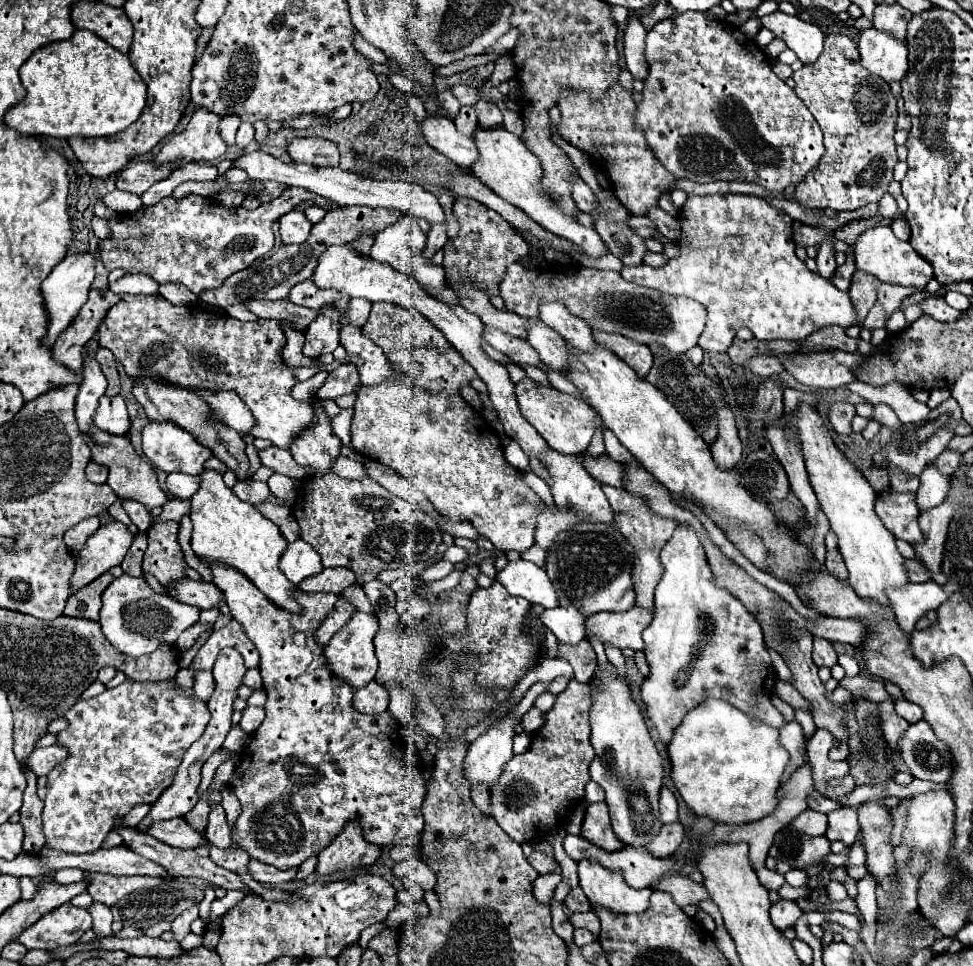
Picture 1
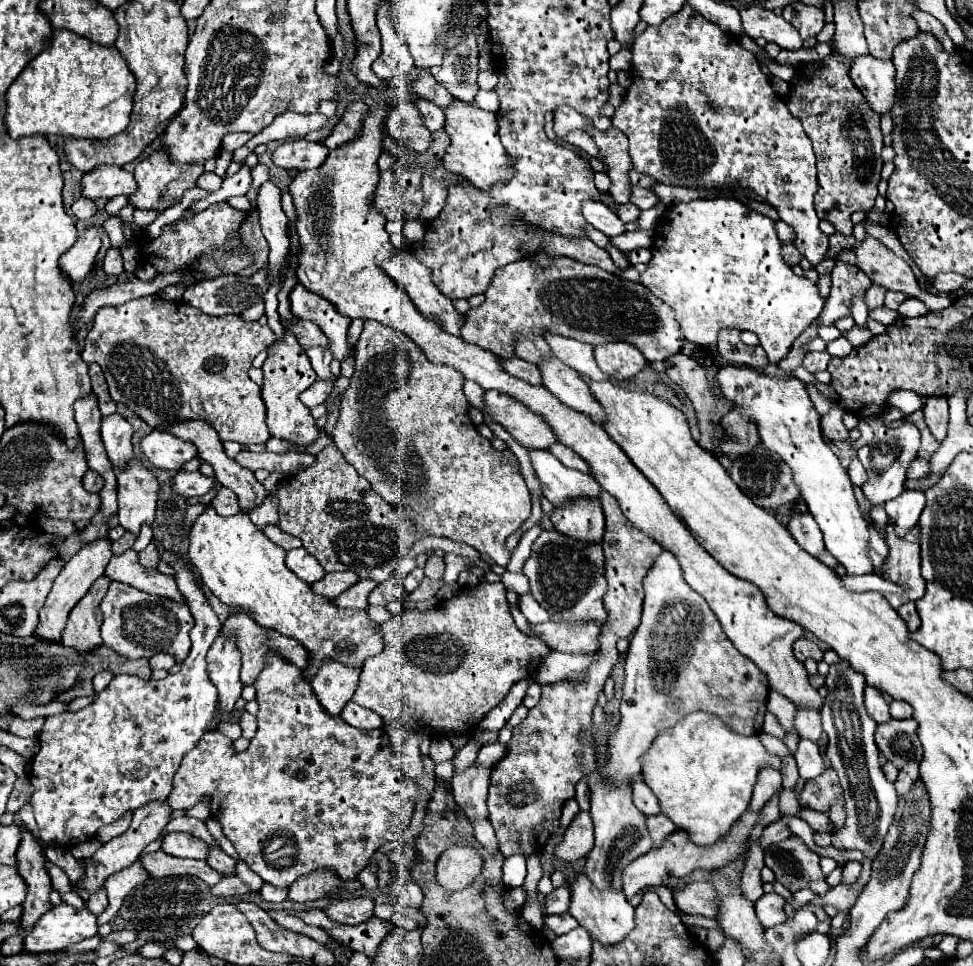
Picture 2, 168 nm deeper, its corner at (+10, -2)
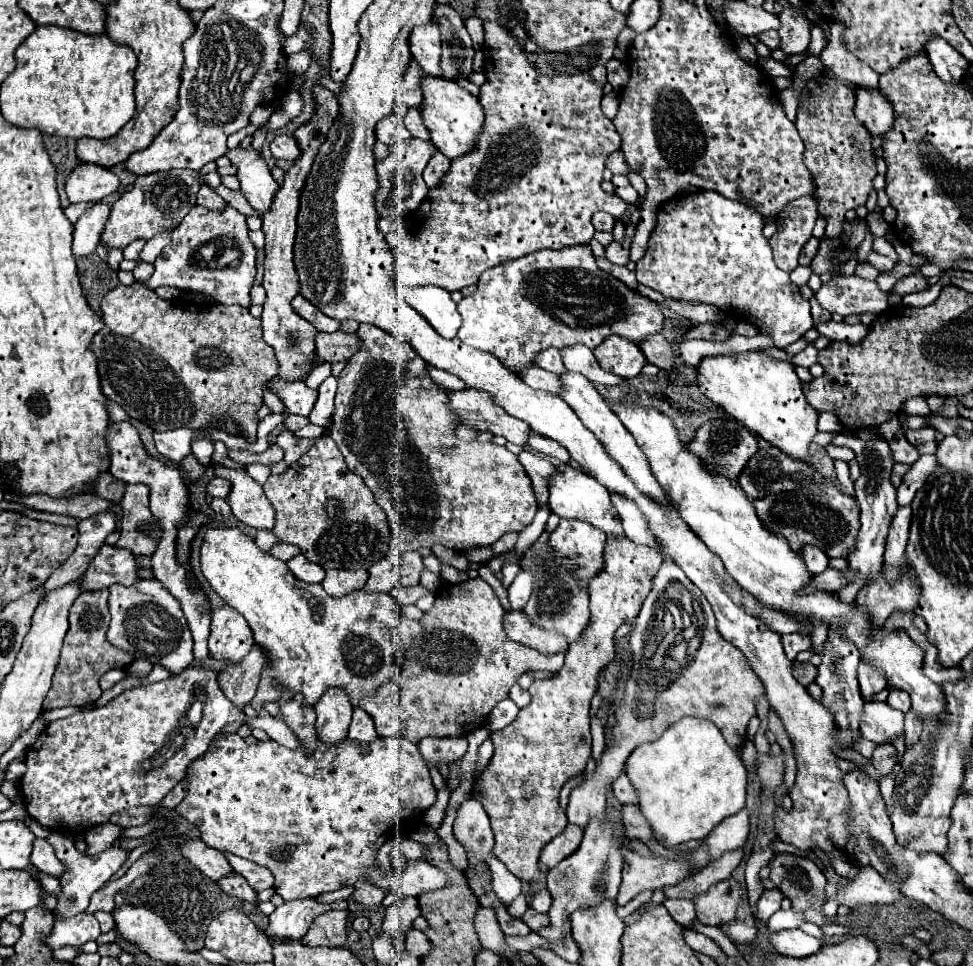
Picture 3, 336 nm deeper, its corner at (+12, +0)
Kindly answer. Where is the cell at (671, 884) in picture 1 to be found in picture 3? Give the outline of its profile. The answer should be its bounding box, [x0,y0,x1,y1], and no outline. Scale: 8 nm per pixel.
[692,878,744,926]

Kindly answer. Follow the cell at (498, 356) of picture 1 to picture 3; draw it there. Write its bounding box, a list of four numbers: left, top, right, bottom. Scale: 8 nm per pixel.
[394,284,462,338]

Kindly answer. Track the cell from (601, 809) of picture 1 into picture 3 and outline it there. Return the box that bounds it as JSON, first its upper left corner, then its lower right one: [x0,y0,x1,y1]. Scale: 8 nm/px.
[540,824,584,870]

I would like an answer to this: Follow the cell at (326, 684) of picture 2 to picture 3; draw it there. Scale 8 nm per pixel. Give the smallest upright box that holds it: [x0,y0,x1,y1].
[314,688,352,744]

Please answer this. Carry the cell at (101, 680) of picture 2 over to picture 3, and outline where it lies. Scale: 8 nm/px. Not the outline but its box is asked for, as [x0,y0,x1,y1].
[100,668,126,690]

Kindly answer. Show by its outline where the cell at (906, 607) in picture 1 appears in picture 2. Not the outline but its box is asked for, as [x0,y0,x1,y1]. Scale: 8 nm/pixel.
[842,572,900,594]

